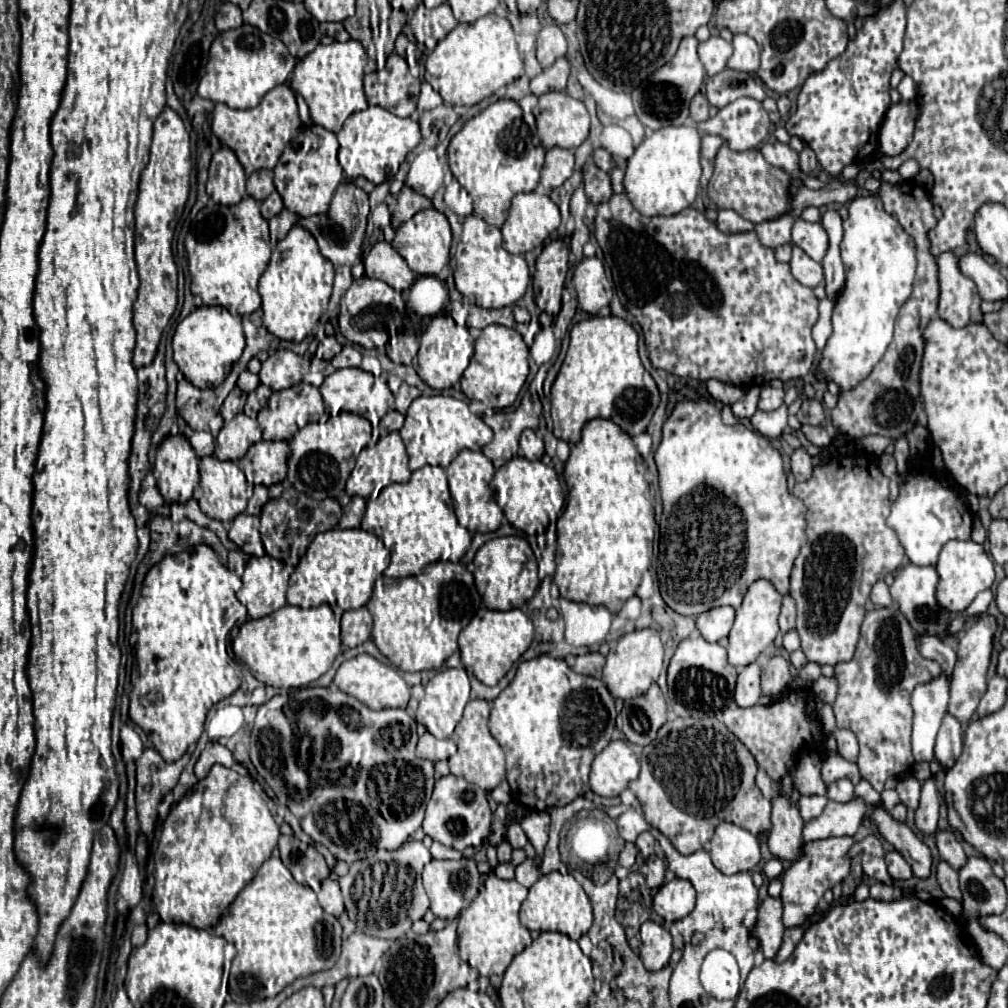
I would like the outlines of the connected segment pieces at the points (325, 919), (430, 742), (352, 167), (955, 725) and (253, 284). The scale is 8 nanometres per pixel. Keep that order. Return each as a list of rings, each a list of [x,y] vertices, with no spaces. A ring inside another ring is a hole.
[[[269,857],[261,865],[214,931],[237,949],[229,975],[229,995],[237,1003],[247,1003],[247,995],[249,1001],[275,997],[295,979],[331,969],[341,955],[341,925],[337,917],[327,915],[311,887],[295,883],[277,857]]]
[[[425,733],[419,737],[419,743],[417,743],[417,755],[421,759],[427,759],[427,761],[441,761],[441,759],[449,759],[453,753],[457,751],[455,743],[451,739],[435,739],[431,733]]]
[[[367,107],[365,111],[357,111],[349,115],[337,137],[341,145],[339,163],[345,175],[351,179],[365,177],[371,183],[379,185],[391,179],[399,171],[399,165],[405,161],[407,153],[419,145],[421,131],[419,131],[419,123],[409,117],[401,119],[383,107]]]
[[[947,713],[943,719],[943,725],[939,729],[937,735],[937,745],[935,745],[935,759],[939,759],[939,763],[943,763],[947,769],[953,767],[955,759],[959,759],[961,749],[963,749],[963,731],[961,731],[961,723]]]
[[[243,197],[237,205],[223,207],[209,203],[201,209],[191,223],[189,235],[185,237],[187,263],[191,273],[191,293],[199,295],[205,305],[221,305],[231,315],[251,315],[261,307],[261,295],[257,293],[257,281],[263,275],[271,256],[269,227],[259,213],[259,203],[251,197]]]

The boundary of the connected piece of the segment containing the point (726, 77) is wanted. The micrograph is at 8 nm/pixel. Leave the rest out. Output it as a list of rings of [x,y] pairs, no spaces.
[[[725,67],[721,73],[707,79],[705,95],[713,107],[721,109],[739,97],[753,97],[757,101],[763,101],[765,89],[749,73]]]

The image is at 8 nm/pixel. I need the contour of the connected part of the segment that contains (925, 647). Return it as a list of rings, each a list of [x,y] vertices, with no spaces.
[[[921,635],[917,637],[917,641],[919,641],[919,653],[927,659],[937,661],[943,667],[943,673],[947,675],[947,679],[951,679],[953,667],[955,667],[955,651],[951,649],[951,645],[931,635]]]

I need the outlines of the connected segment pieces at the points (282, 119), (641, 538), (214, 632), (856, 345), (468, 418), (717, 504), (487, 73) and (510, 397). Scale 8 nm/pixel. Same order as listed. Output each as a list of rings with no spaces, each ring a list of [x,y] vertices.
[[[287,83],[269,91],[263,97],[263,101],[253,109],[245,109],[245,111],[231,109],[225,103],[217,103],[213,109],[213,133],[219,137],[223,145],[235,151],[247,175],[259,169],[273,169],[285,145],[299,133],[299,129],[301,129],[301,119],[297,113],[295,93]]]
[[[593,419],[583,427],[583,437],[571,449],[569,461],[565,463],[563,477],[569,487],[569,499],[563,515],[557,521],[557,567],[553,581],[559,587],[563,599],[589,605],[605,605],[611,613],[617,613],[623,603],[635,595],[641,577],[651,563],[655,531],[655,515],[645,471],[647,469],[633,445],[633,439],[629,435],[623,435],[615,423],[607,419]]]
[[[197,545],[197,547],[189,547],[187,551],[181,551],[179,555],[167,555],[167,559],[163,559],[161,563],[157,563],[155,567],[151,567],[151,571],[147,573],[145,581],[143,581],[143,591],[141,591],[141,599],[139,603],[135,605],[135,609],[132,612],[132,632],[130,635],[130,645],[134,648],[137,669],[134,669],[131,675],[132,691],[130,694],[129,703],[129,718],[133,723],[137,723],[145,733],[147,737],[151,739],[153,747],[159,751],[159,755],[167,761],[167,763],[173,763],[177,759],[181,759],[187,751],[189,745],[197,743],[201,733],[203,733],[203,725],[205,725],[205,717],[207,717],[207,711],[219,703],[221,699],[233,695],[239,685],[242,683],[241,679],[241,665],[227,652],[227,646],[230,641],[230,631],[235,625],[243,625],[245,619],[247,619],[247,609],[239,603],[236,595],[236,587],[241,586],[241,578],[229,573],[229,569],[225,565],[221,565],[219,557],[215,555],[215,551],[211,551],[211,547],[207,545]]]
[[[877,195],[855,197],[849,203],[849,217],[843,221],[841,257],[847,281],[833,309],[833,335],[823,349],[823,361],[817,377],[835,381],[841,389],[851,389],[859,379],[871,373],[871,367],[883,357],[893,341],[893,325],[899,307],[911,295],[915,277],[915,243],[891,217]]]
[[[443,394],[417,397],[405,415],[405,425],[401,429],[403,443],[409,453],[409,469],[421,469],[423,465],[447,467],[455,455],[463,449],[479,451],[493,439],[493,431],[469,411],[465,401],[453,399]]]
[[[685,397],[663,423],[663,439],[655,451],[655,463],[663,499],[657,579],[665,603],[679,615],[699,615],[719,605],[737,609],[749,585],[757,579],[771,581],[781,595],[787,595],[795,555],[807,541],[807,509],[801,499],[789,493],[783,459],[769,439],[745,425],[725,425],[713,401]]]
[[[495,13],[475,23],[459,23],[443,41],[437,43],[425,63],[425,81],[441,93],[449,105],[475,105],[491,97],[499,87],[517,81],[523,73],[523,61],[517,51],[515,33],[505,17]]]
[[[489,325],[481,331],[479,339],[475,341],[475,353],[461,377],[461,389],[469,399],[477,399],[493,409],[511,407],[527,379],[529,373],[527,359],[529,347],[515,329],[503,325]]]

